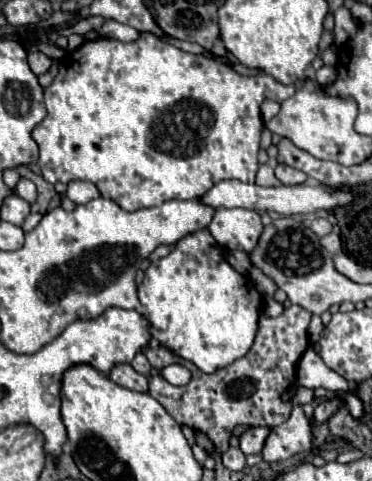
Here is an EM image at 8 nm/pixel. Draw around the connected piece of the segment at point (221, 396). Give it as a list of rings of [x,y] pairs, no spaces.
[[[289,306],[277,318],[261,316],[257,338],[247,352],[247,356],[235,360],[231,366],[217,370],[215,374],[203,374],[195,364],[171,354],[167,348],[147,348],[145,356],[151,366],[161,368],[169,364],[181,364],[191,370],[191,382],[187,386],[171,386],[163,376],[149,376],[149,394],[179,422],[193,430],[205,432],[217,452],[225,452],[229,446],[229,438],[235,426],[269,426],[275,428],[283,424],[293,404],[283,402],[281,394],[295,382],[297,362],[303,352],[309,348],[309,320],[311,312],[301,306]]]

